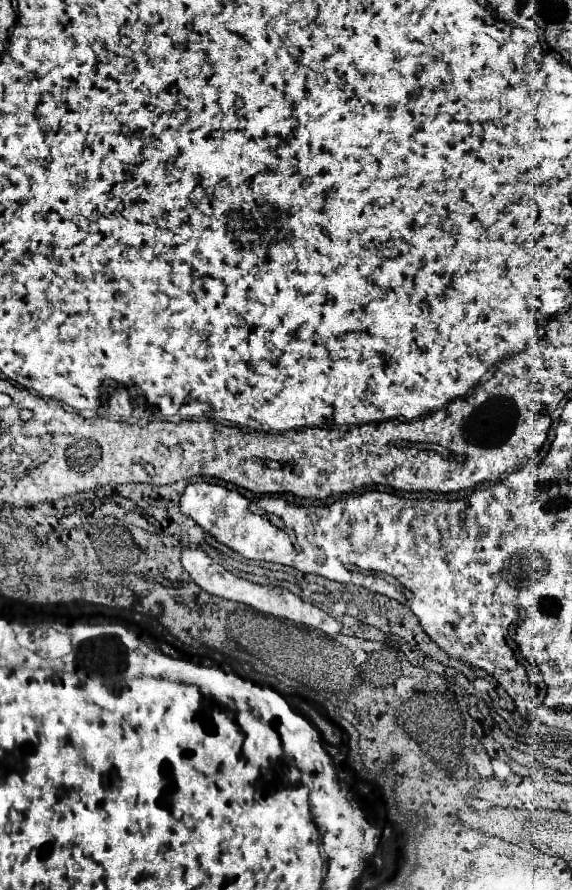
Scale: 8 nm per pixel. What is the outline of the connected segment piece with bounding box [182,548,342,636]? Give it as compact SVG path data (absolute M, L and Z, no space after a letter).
M186 548L182 552L182 566L184 570L190 574L190 578L206 592L214 594L214 596L222 596L226 600L234 600L234 602L242 602L242 604L248 604L252 608L256 608L258 612L264 612L264 614L272 614L272 616L278 616L278 618L286 618L286 620L292 620L292 622L298 622L298 624L306 624L310 628L316 628L328 636L334 636L340 632L342 624L338 620L334 620L332 616L328 616L326 612L322 612L318 606L312 606L304 600L300 600L298 596L294 596L290 590L286 588L280 588L280 586L260 586L260 584L254 584L254 582L248 582L244 578L238 578L234 576L232 572L228 572L224 566L220 566L218 562L214 562L204 550L200 548Z

